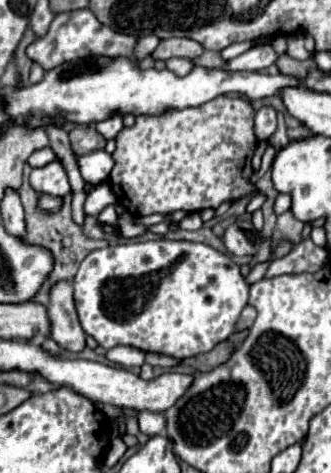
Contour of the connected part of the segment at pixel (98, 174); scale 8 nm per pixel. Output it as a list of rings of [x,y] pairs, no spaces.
[[[93,151],[93,153],[87,153],[83,157],[77,157],[77,161],[79,161],[79,169],[81,169],[83,179],[87,183],[93,183],[93,185],[107,181],[109,173],[115,165],[113,157],[107,151]]]

